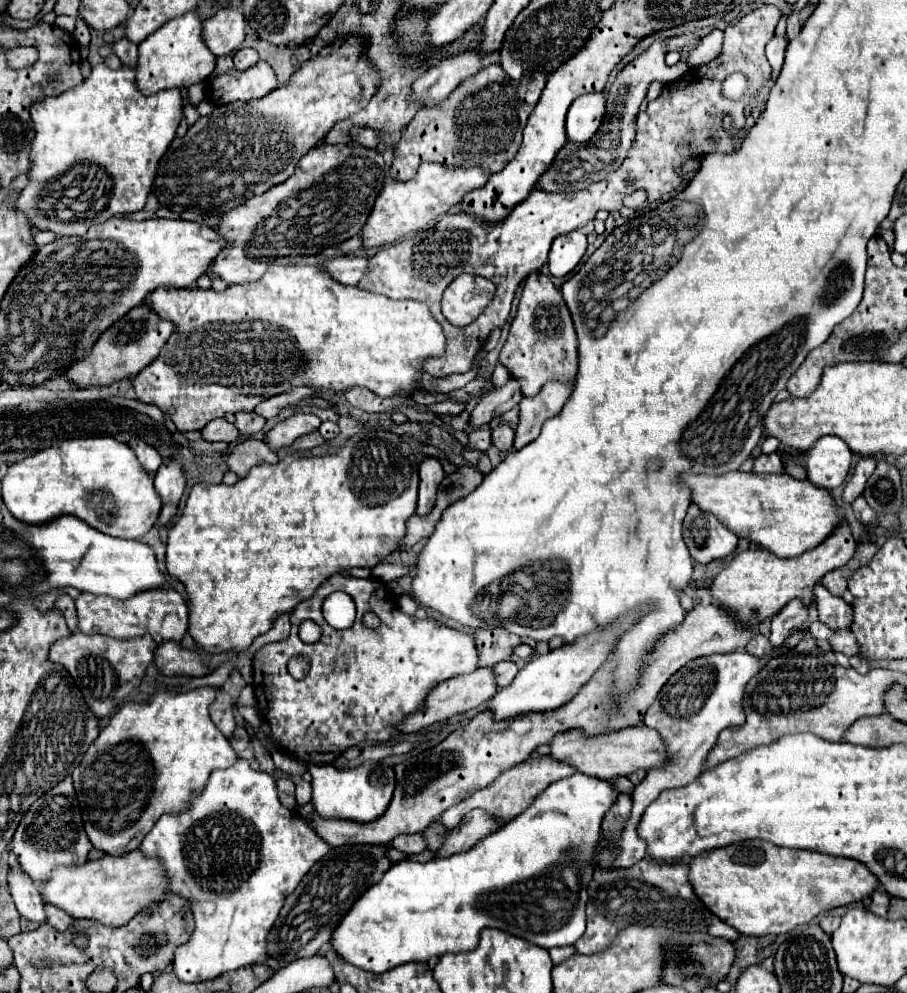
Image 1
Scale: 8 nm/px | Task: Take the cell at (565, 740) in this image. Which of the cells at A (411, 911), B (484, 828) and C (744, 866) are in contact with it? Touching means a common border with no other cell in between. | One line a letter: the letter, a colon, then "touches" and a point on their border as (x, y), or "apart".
A: touches (592, 776)
B: apart
C: apart

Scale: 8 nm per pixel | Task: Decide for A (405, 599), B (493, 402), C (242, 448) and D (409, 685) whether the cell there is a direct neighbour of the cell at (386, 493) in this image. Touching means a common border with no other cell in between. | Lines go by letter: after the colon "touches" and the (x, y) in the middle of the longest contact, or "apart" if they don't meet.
A: apart
B: apart
C: touches (259, 465)
D: touches (316, 589)

